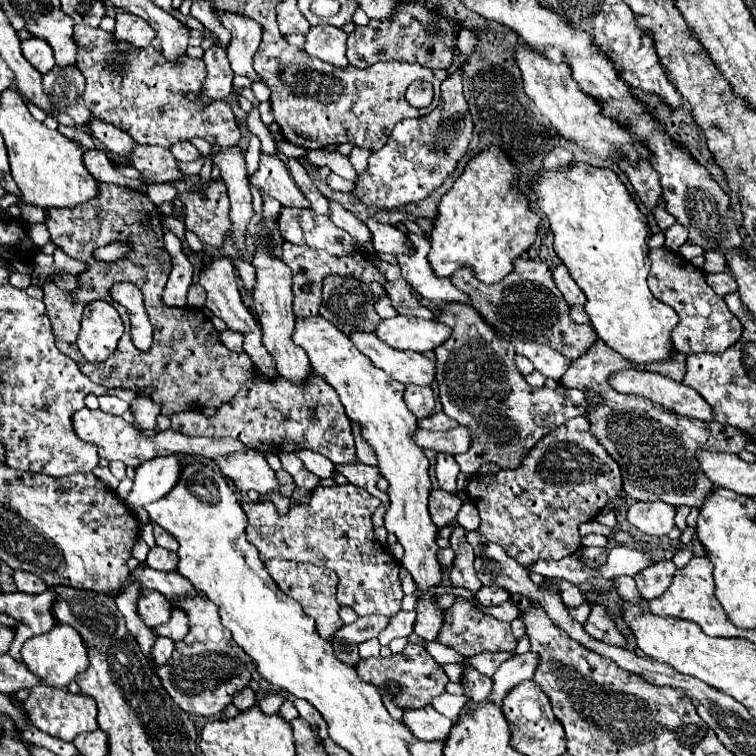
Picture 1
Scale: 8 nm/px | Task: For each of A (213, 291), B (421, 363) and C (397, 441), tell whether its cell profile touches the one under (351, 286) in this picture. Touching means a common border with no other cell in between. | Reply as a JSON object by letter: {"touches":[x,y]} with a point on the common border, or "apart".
{"A":"apart","B":{"touches":[361,331]},"C":{"touches":[333,325]}}

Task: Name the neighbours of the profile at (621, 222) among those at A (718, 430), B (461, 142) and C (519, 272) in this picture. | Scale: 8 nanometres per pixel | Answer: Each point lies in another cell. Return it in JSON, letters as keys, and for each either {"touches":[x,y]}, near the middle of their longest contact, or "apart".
{"A":{"touches":[630,360]},"B":"apart","C":{"touches":[593,330]}}

